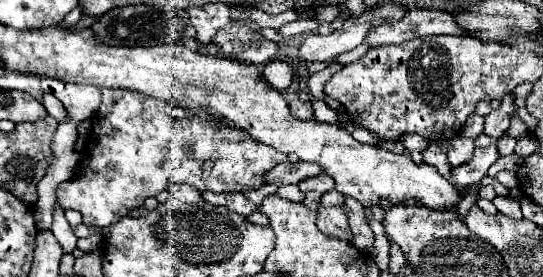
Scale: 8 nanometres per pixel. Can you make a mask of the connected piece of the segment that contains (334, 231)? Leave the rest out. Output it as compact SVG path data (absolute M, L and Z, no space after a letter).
M319 206L319 216L317 216L317 226L323 234L329 234L333 238L339 238L343 242L351 242L353 234L349 230L349 222L347 216L343 214L343 210L339 206L335 208L325 208Z

